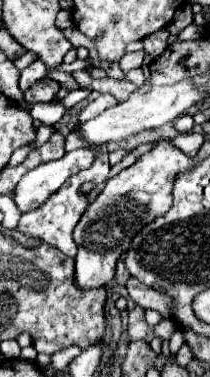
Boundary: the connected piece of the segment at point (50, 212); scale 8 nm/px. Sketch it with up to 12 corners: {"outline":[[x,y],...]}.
{"outline":[[108,154],[70,176],[18,222],[26,238],[74,258],[72,230],[108,180]]}

